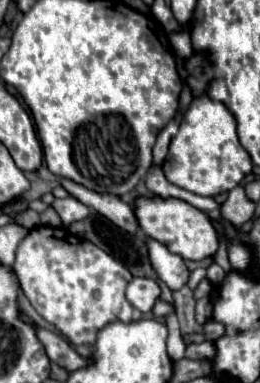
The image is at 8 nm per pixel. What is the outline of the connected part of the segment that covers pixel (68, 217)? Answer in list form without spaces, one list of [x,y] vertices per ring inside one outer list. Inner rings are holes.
[[[67,195],[65,199],[55,199],[55,201],[51,203],[51,207],[53,207],[53,209],[57,211],[57,215],[61,217],[61,223],[63,223],[65,229],[67,229],[71,223],[81,221],[81,219],[85,219],[85,217],[89,215],[89,207],[83,205],[81,201],[77,201],[77,199],[71,197],[71,195]]]

